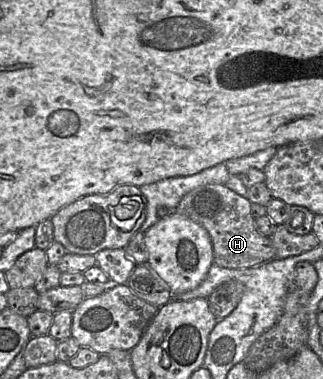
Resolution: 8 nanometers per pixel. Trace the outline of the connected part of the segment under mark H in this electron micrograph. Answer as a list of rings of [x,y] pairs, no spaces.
[[[207,184],[191,190],[182,197],[174,211],[207,231],[212,243],[213,263],[220,267],[250,268],[275,258],[270,238],[256,229],[251,202],[223,184]]]

